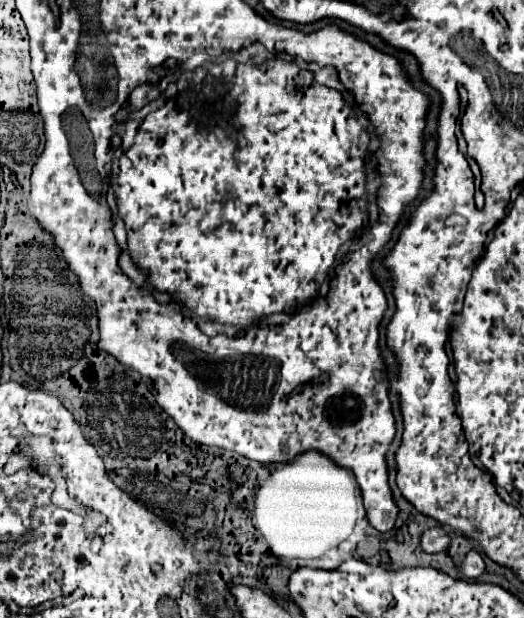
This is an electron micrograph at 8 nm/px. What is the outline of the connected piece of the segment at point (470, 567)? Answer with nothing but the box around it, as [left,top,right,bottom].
[458,549,484,579]

